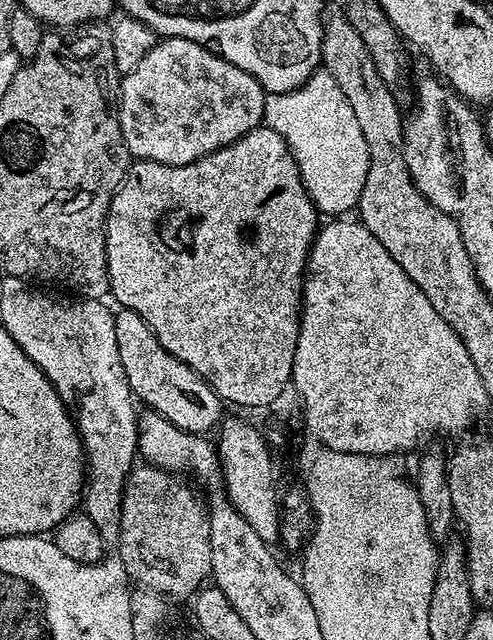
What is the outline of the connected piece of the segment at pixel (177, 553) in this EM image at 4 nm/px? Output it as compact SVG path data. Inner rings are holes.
M150 464L136 465L128 475L120 505L120 540L117 553L128 579L136 587L152 590L171 600L190 599L211 578L209 511L204 499L200 495L198 498L194 489L196 487L180 475Z

